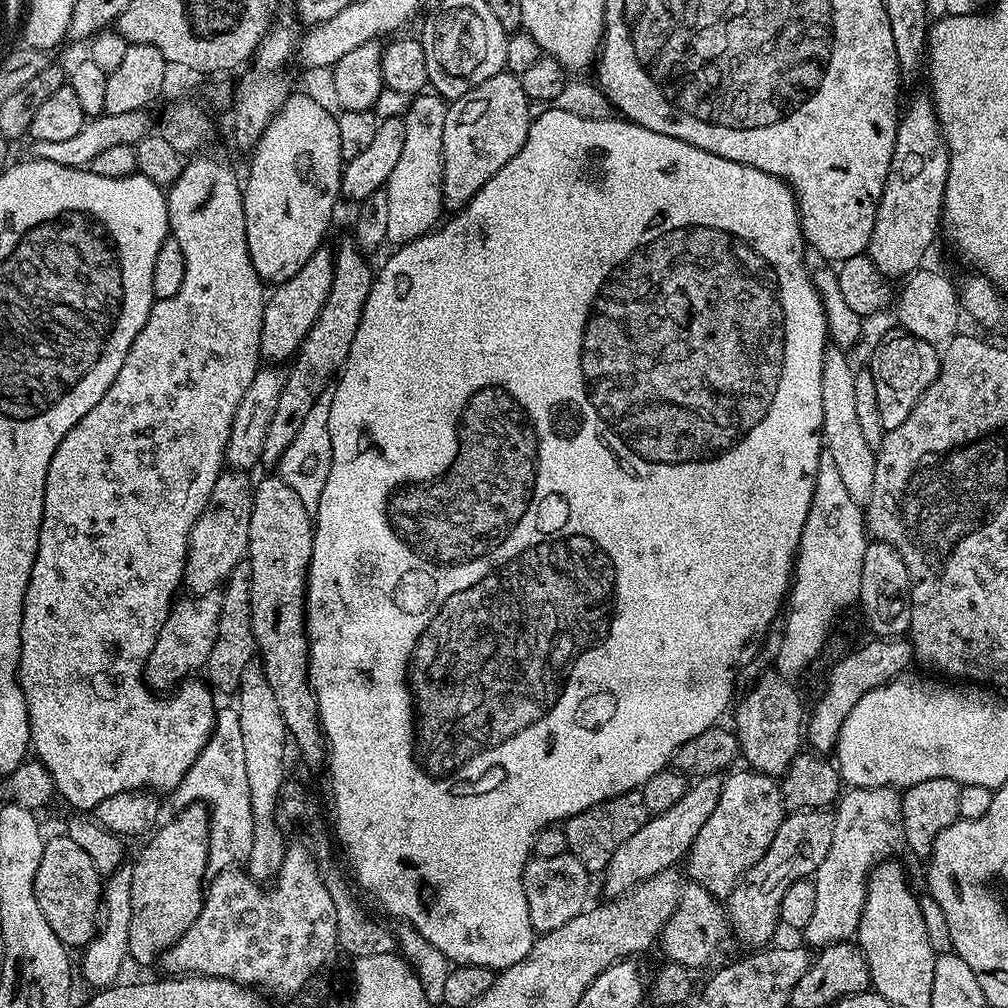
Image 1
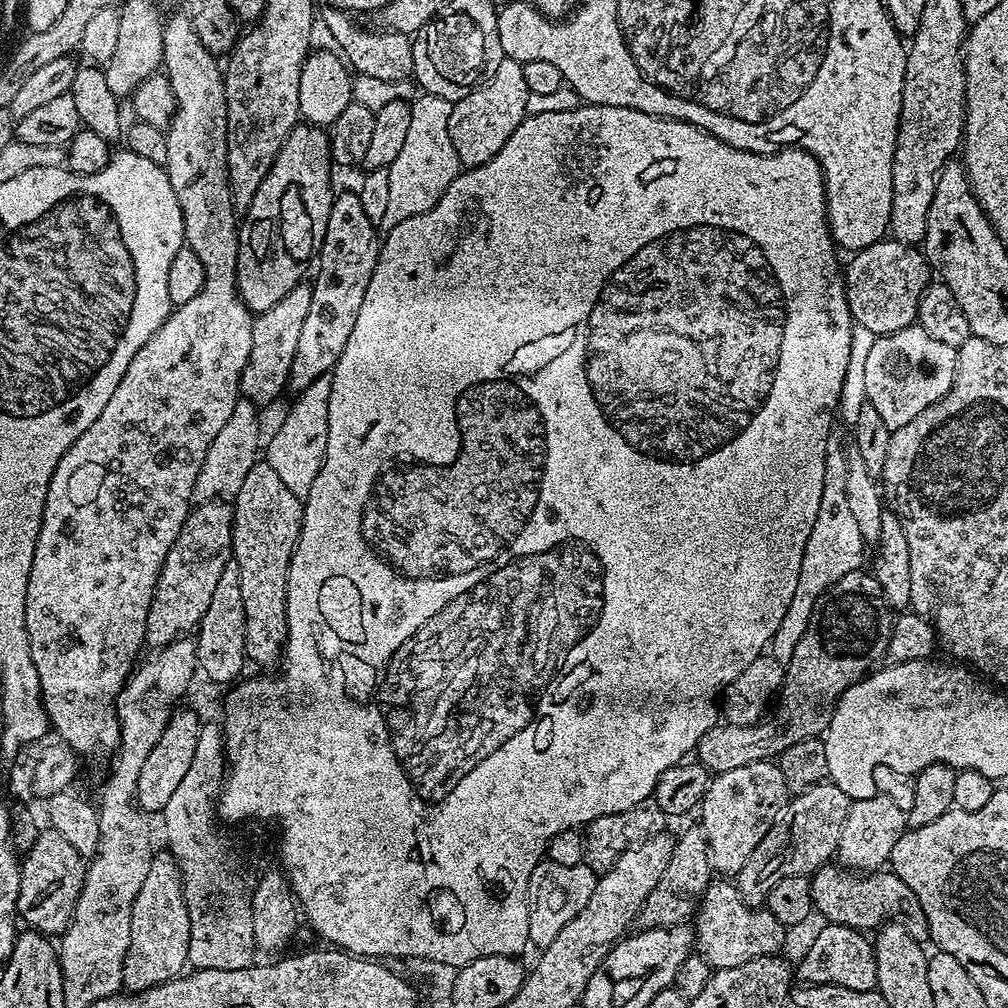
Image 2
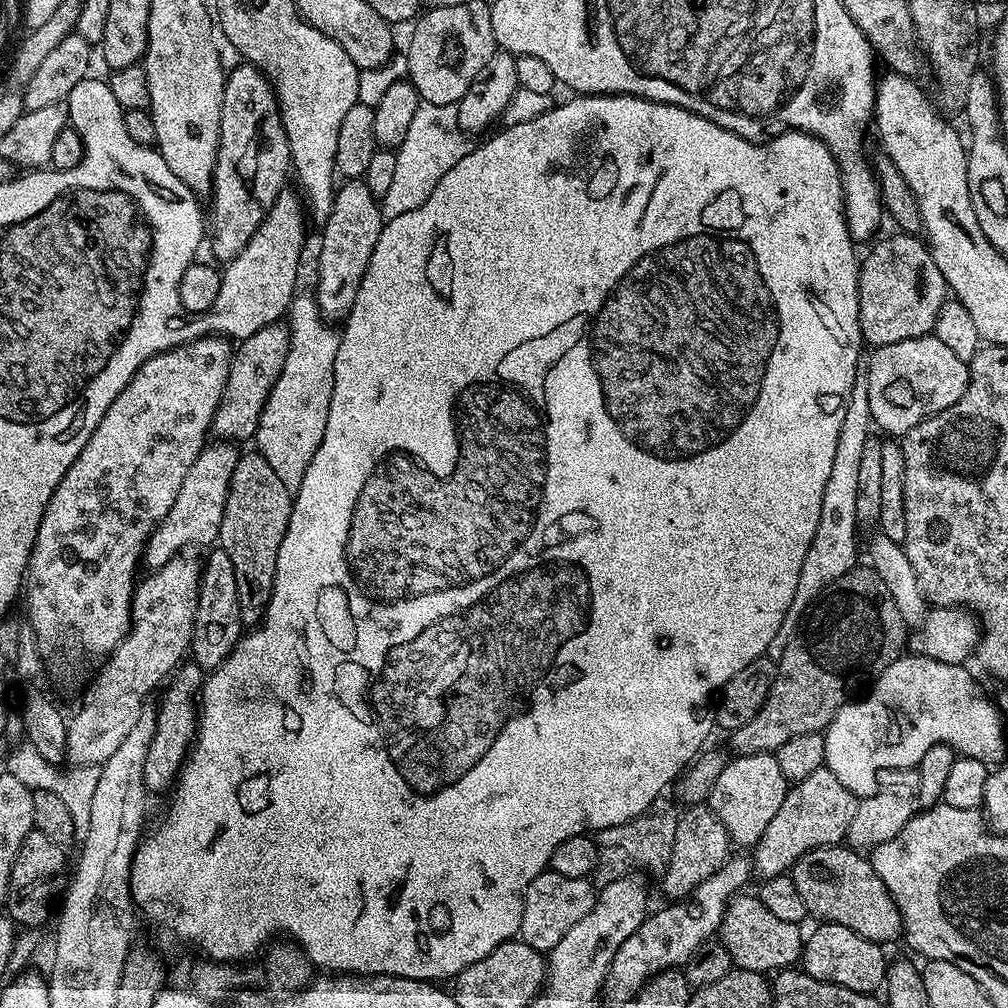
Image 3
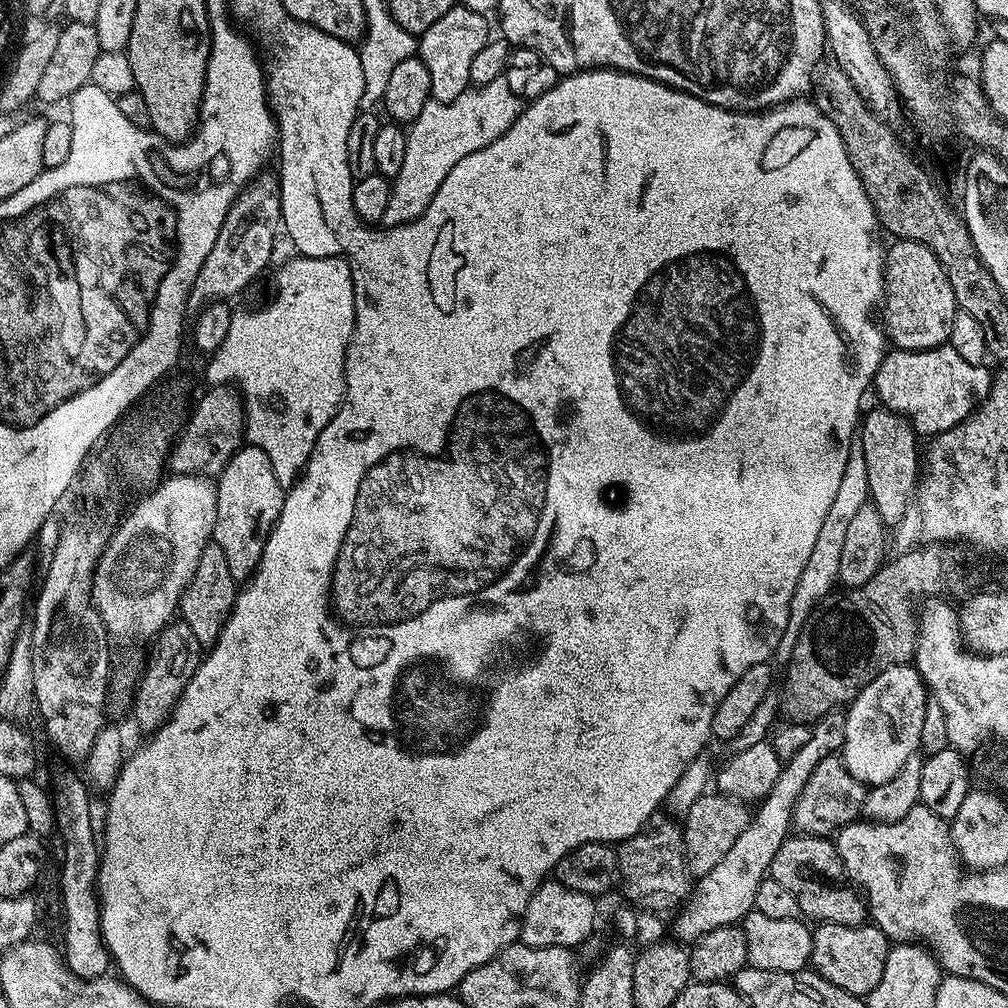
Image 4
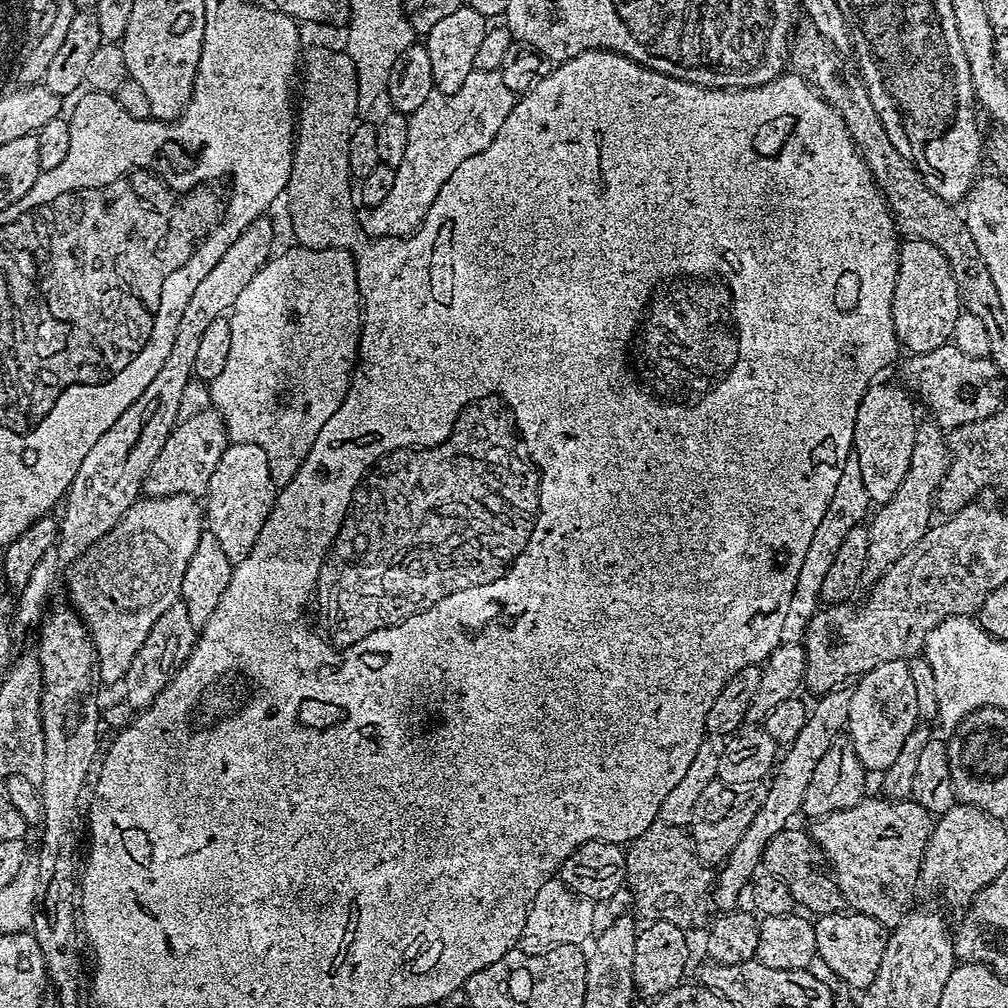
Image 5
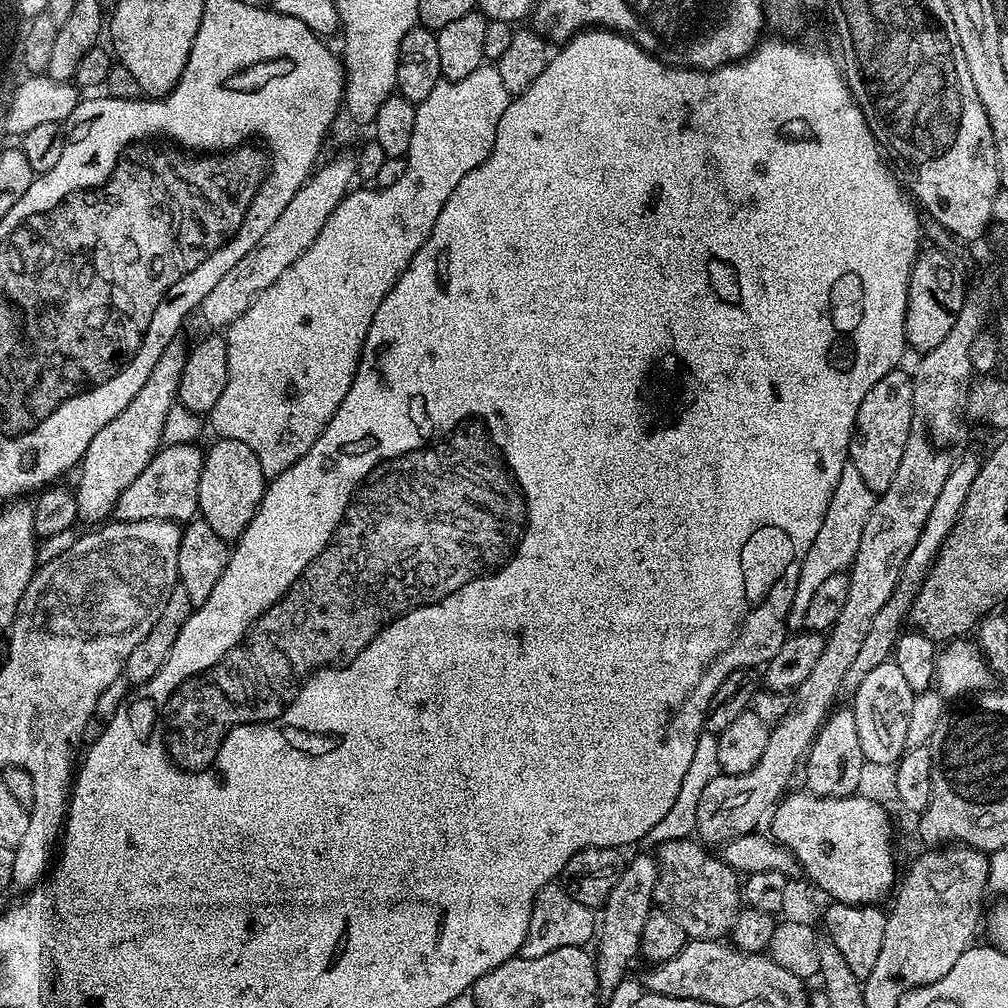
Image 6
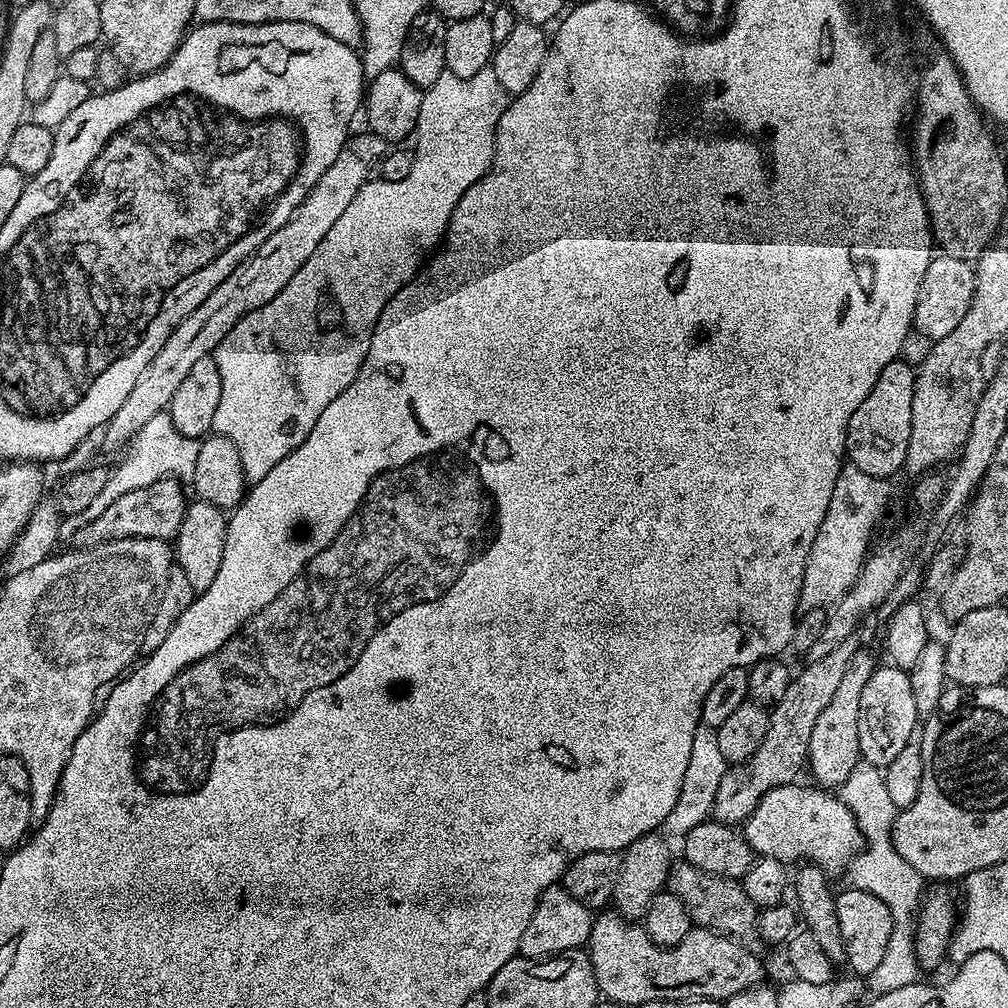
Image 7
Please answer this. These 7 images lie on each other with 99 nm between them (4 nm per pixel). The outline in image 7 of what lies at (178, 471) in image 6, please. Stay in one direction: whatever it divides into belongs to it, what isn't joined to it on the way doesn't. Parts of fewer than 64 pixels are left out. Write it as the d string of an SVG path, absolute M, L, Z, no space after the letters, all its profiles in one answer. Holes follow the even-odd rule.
M175 478L158 480L150 486L142 486L142 490L130 490L130 494L122 494L98 518L84 522L84 525L72 536L72 544L77 548L93 548L106 540L122 538L158 538L171 541L176 531L182 526L184 511L189 501L184 500L185 485Z

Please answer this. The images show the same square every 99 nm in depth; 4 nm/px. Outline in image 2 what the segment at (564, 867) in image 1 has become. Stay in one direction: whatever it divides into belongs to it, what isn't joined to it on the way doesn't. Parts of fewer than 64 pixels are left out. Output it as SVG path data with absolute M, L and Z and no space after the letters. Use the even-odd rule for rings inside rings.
M543 859L538 866L534 866L534 874L530 874L528 883L528 927L529 945L543 950L558 938L558 933L566 927L566 922L578 918L582 914L582 906L590 902L590 894L594 894L594 886L598 879L598 873L590 870L588 864L578 866L562 866L559 862Z

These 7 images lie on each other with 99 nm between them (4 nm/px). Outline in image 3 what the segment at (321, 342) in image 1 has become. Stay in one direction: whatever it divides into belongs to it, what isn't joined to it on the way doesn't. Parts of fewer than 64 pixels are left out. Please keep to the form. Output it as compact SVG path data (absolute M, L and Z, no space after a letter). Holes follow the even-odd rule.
M345 179L341 184L341 188L339 185L335 189L332 209L329 210L327 218L322 221L324 237L320 240L320 257L316 260L314 299L316 305L320 307L320 315L329 322L347 320L350 310L354 306L354 298L358 298L358 286L362 286L366 266L374 254L374 246L378 246L378 238L386 223L386 217L380 211L380 200L374 194L370 194L370 186L366 186L363 179Z

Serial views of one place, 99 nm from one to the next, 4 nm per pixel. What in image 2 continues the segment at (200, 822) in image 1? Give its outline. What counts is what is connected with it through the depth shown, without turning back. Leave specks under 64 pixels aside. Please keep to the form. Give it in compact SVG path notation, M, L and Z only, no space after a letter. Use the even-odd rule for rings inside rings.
M157 851L146 873L146 882L142 882L138 898L134 898L134 910L130 914L130 946L126 946L122 966L123 987L128 992L141 992L177 979L188 964L189 943L190 917L184 901L180 868L170 851Z

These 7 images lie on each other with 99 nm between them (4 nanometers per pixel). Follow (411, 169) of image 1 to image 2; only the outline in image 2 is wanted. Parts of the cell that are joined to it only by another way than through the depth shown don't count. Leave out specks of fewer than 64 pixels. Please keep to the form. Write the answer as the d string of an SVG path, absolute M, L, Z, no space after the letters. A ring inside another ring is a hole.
M428 96L411 101L410 127L398 158L387 168L390 174L390 195L384 224L391 226L406 222L426 210L430 210L440 201L442 194L454 182L462 171L454 142L450 142L450 114L452 104L449 101Z

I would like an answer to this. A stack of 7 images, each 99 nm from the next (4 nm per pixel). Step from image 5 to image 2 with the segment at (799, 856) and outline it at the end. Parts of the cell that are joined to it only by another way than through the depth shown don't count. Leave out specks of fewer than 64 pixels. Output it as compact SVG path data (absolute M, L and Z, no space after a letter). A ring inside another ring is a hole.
M829 862L812 873L810 879L813 909L817 913L821 912L827 923L876 930L889 922L899 921L915 940L924 942L929 939L926 914L922 910L922 902L918 902L918 894L914 894L906 882L899 880L895 872L877 870L867 874L853 874Z

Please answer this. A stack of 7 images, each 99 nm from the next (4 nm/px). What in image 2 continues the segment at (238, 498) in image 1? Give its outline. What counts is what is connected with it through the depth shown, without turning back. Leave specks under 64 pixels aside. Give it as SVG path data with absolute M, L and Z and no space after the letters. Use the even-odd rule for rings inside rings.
M224 498L197 503L189 511L178 538L174 538L170 554L166 554L166 562L162 566L154 590L154 598L150 602L144 638L149 645L153 644L153 649L165 648L170 642L191 633L199 625L202 614L206 614L206 606L210 606L210 598L218 586L218 578L222 578L222 570L226 570L226 562L230 559L232 559L232 504Z

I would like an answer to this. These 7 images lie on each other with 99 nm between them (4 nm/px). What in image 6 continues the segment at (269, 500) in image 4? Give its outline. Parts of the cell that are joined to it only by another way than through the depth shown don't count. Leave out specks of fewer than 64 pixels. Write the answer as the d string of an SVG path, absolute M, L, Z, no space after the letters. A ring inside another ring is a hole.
M216 438L213 441L204 452L202 478L198 482L198 512L218 538L235 542L260 509L266 477L258 463L258 454L254 454L246 442L238 442L234 438Z

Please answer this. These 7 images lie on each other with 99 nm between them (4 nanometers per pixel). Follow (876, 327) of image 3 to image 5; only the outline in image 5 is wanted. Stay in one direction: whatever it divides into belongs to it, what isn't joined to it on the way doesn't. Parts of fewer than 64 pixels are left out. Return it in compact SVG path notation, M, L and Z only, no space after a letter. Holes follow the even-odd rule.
M905 239L898 254L892 303L897 341L903 347L905 344L912 354L937 350L951 341L954 322L958 322L961 310L958 285L954 282L954 274L950 274L950 266L942 250L938 250L938 246L930 246L930 242Z

